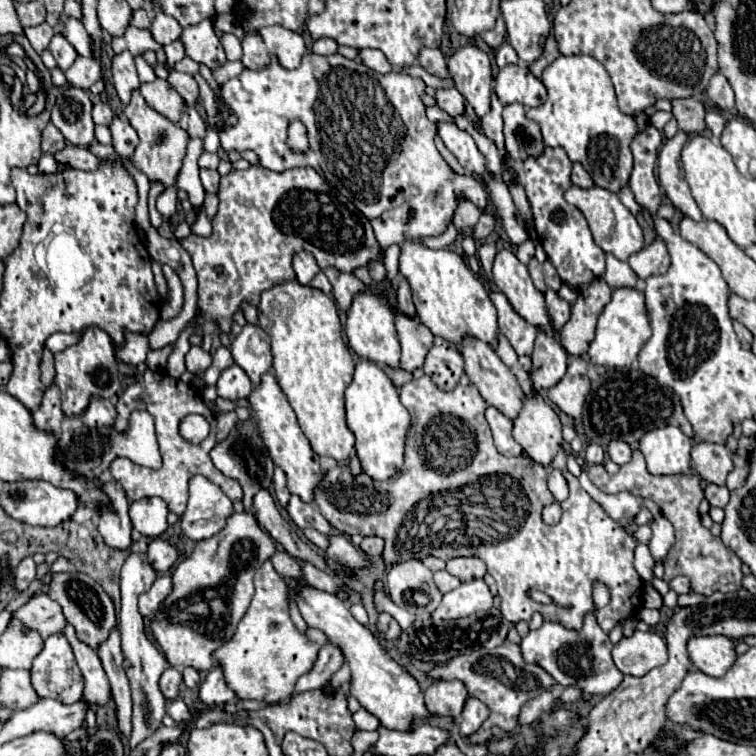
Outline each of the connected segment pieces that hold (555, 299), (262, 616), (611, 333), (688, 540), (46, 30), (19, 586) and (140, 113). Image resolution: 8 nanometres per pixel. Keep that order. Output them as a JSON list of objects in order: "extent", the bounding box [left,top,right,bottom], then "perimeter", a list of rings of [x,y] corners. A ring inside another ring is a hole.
[{"extent":[545,290,571,330],"perimeter":[[[547,290],[545,292],[545,300],[547,300],[547,310],[549,310],[551,326],[555,330],[561,330],[565,326],[565,322],[571,318],[571,306],[565,300],[561,300],[555,290]]]},{"extent":[211,560,327,702],"perimeter":[[[267,560],[255,574],[255,594],[253,600],[241,618],[233,638],[219,646],[211,656],[213,660],[223,668],[223,676],[227,686],[237,694],[237,698],[249,698],[249,700],[265,700],[265,702],[289,702],[291,690],[295,688],[295,682],[299,676],[307,674],[319,654],[319,648],[327,642],[327,636],[319,628],[307,628],[305,632],[297,630],[295,624],[289,618],[289,596],[287,596],[287,584],[285,580],[275,572],[271,560]]]},{"extent":[587,288,651,368],"perimeter":[[[617,288],[613,290],[611,302],[599,314],[597,334],[595,334],[595,340],[589,344],[587,356],[591,358],[595,366],[623,368],[623,366],[629,366],[637,358],[643,342],[647,342],[649,336],[651,336],[651,328],[647,322],[647,308],[645,308],[643,292],[635,288]]]},{"extent":[587,450,744,596],"perimeter":[[[639,450],[633,452],[633,460],[623,464],[617,474],[609,474],[601,464],[587,468],[591,482],[605,494],[631,492],[641,498],[651,498],[663,512],[663,516],[673,524],[677,542],[669,550],[665,560],[665,578],[671,580],[677,574],[685,574],[691,580],[691,592],[711,596],[713,592],[737,592],[742,588],[744,574],[739,556],[729,550],[721,538],[715,538],[699,520],[695,506],[705,498],[701,482],[695,474],[677,474],[677,476],[653,476],[645,468],[645,458]]]},{"extent":[24,22,55,54],"perimeter":[[[43,22],[39,26],[24,28],[24,34],[29,38],[29,42],[35,48],[35,52],[41,54],[49,46],[49,42],[51,42],[55,32],[53,32],[53,28],[47,22]]]},{"extent":[15,558,35,592],"perimeter":[[[25,558],[21,560],[21,564],[15,568],[15,590],[17,592],[23,592],[29,588],[29,584],[33,582],[35,578],[35,562],[33,558]]]},{"extent":[125,90,189,188],"perimeter":[[[135,90],[131,102],[125,106],[125,116],[129,118],[131,126],[139,134],[139,144],[131,156],[133,166],[139,172],[143,172],[149,178],[149,182],[161,182],[163,188],[175,186],[177,174],[181,170],[183,154],[185,154],[185,148],[189,142],[189,134],[179,124],[173,124],[171,120],[163,118],[159,112],[149,108],[145,98],[139,94],[139,90]]]}]

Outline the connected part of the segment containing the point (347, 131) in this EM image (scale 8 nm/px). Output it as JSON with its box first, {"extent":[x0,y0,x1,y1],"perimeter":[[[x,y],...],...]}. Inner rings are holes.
{"extent":[219,53,487,248],"perimeter":[[[307,53],[301,66],[295,70],[287,70],[279,66],[277,60],[271,60],[269,66],[261,70],[245,68],[241,76],[231,78],[221,86],[221,98],[231,110],[235,110],[239,118],[233,128],[219,132],[221,148],[227,154],[231,150],[253,150],[259,156],[261,166],[273,172],[285,172],[289,168],[301,166],[317,170],[331,186],[335,186],[363,212],[363,216],[371,222],[381,248],[401,244],[407,238],[419,240],[425,236],[437,236],[451,222],[453,212],[463,196],[469,198],[479,210],[483,210],[487,206],[487,190],[477,178],[455,174],[441,158],[433,144],[437,134],[435,124],[427,120],[425,104],[421,102],[423,92],[425,84],[421,78],[395,70],[383,76],[363,64],[343,58],[341,54],[317,56]],[[295,118],[307,126],[307,154],[297,154],[287,148],[287,126]],[[411,210],[415,210],[413,218],[409,218]]]}

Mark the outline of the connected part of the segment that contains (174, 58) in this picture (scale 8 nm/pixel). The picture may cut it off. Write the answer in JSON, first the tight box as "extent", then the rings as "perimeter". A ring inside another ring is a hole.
{"extent":[165,40,185,68],"perimeter":[[[175,40],[169,46],[165,46],[165,56],[167,56],[167,66],[169,68],[173,68],[175,62],[179,62],[181,58],[185,58],[185,50],[183,50],[181,40]]]}

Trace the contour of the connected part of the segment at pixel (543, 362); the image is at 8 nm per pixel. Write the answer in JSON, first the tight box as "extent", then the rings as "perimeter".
{"extent":[531,330,567,390],"perimeter":[[[539,330],[535,348],[531,354],[531,382],[537,390],[549,390],[555,386],[567,368],[567,352],[553,338],[553,334]]]}

